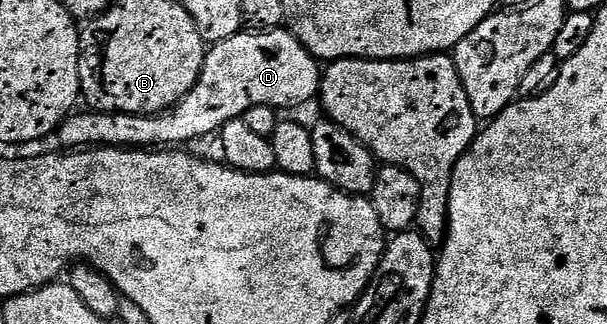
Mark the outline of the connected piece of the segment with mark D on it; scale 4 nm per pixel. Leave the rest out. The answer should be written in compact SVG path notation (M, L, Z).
M288 30L253 31L253 36L241 34L229 40L213 43L204 57L204 69L200 80L187 96L174 108L155 116L139 116L129 112L102 112L99 110L73 114L61 123L58 129L61 149L87 150L90 148L139 148L156 150L161 146L188 146L199 136L219 133L231 120L239 120L253 110L277 110L276 108L296 108L307 100L315 101L320 94L322 68L316 57L311 56L302 46L297 36Z

